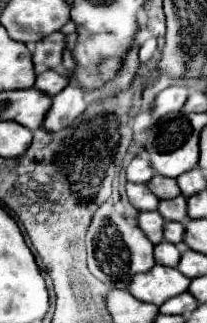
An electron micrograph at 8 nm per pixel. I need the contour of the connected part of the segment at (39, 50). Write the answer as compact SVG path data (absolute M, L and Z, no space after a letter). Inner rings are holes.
M60 31L40 39L36 43L36 51L32 53L36 73L44 69L56 69L62 63L62 51L64 51L64 35Z

